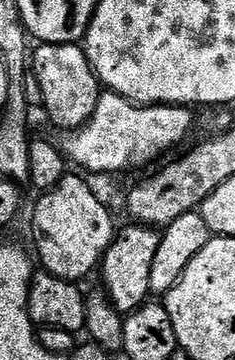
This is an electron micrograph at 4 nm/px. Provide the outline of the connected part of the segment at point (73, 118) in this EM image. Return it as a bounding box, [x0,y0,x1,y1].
[32,44,100,131]

